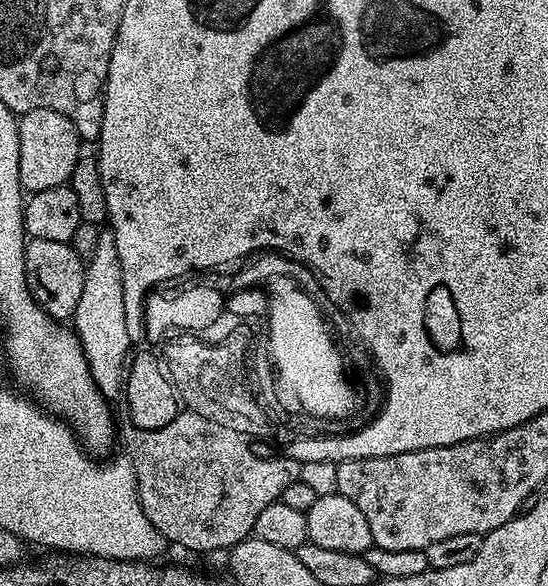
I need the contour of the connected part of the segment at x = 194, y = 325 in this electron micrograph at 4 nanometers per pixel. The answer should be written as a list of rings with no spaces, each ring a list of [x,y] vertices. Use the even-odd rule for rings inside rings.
[[[207,264],[189,265],[181,273],[150,281],[138,297],[138,325],[144,327],[144,338],[151,346],[160,339],[180,339],[180,335],[196,335],[211,340],[210,318],[217,311],[217,303],[210,296],[211,267]]]

